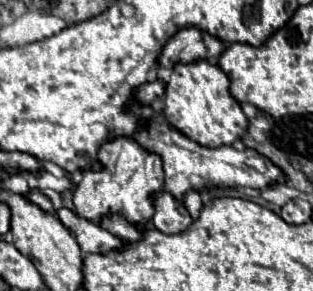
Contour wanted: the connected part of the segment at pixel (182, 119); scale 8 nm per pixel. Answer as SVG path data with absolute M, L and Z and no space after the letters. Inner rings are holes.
M196 61L190 65L178 63L172 69L162 113L166 115L170 127L178 129L180 133L204 147L232 145L246 133L248 125L248 119L242 113L240 103L230 95L230 81L226 73L220 67L210 65L208 61Z

